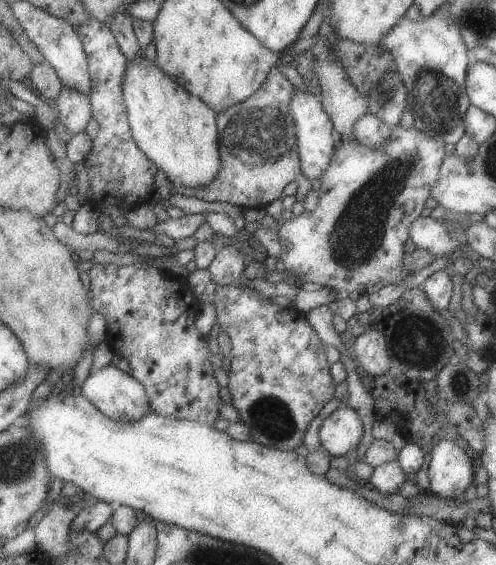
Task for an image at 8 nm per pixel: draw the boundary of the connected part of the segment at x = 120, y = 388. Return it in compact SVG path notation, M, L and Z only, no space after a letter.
M111 364L104 368L98 368L98 370L90 370L84 380L84 384L82 384L80 393L99 412L102 412L102 414L114 421L137 420L150 412L142 384L139 384L132 376L121 372Z

